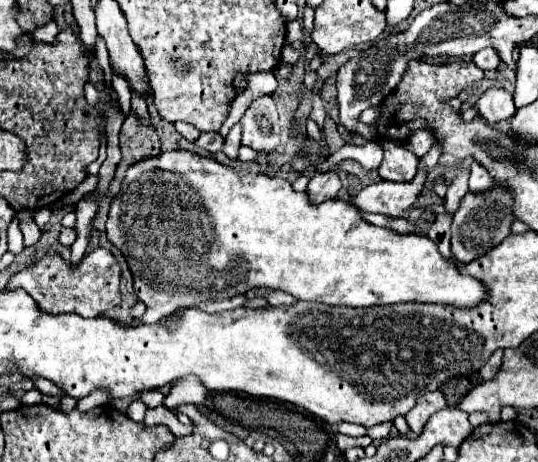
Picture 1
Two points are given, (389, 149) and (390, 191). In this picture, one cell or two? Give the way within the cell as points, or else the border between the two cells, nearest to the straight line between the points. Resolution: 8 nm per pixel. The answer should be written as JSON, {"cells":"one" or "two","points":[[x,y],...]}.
{"cells":"two","points":[[383,181],[392,181],[399,183],[413,182],[419,167],[417,157]]}

